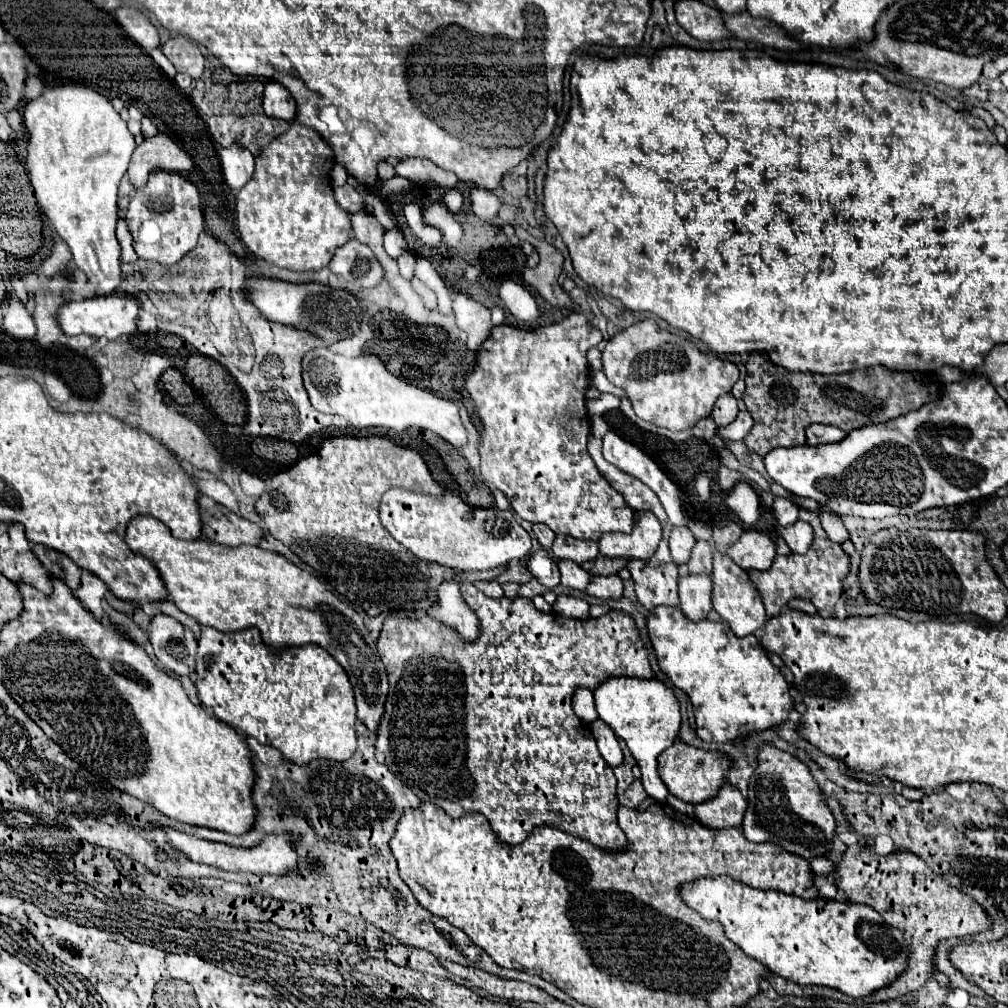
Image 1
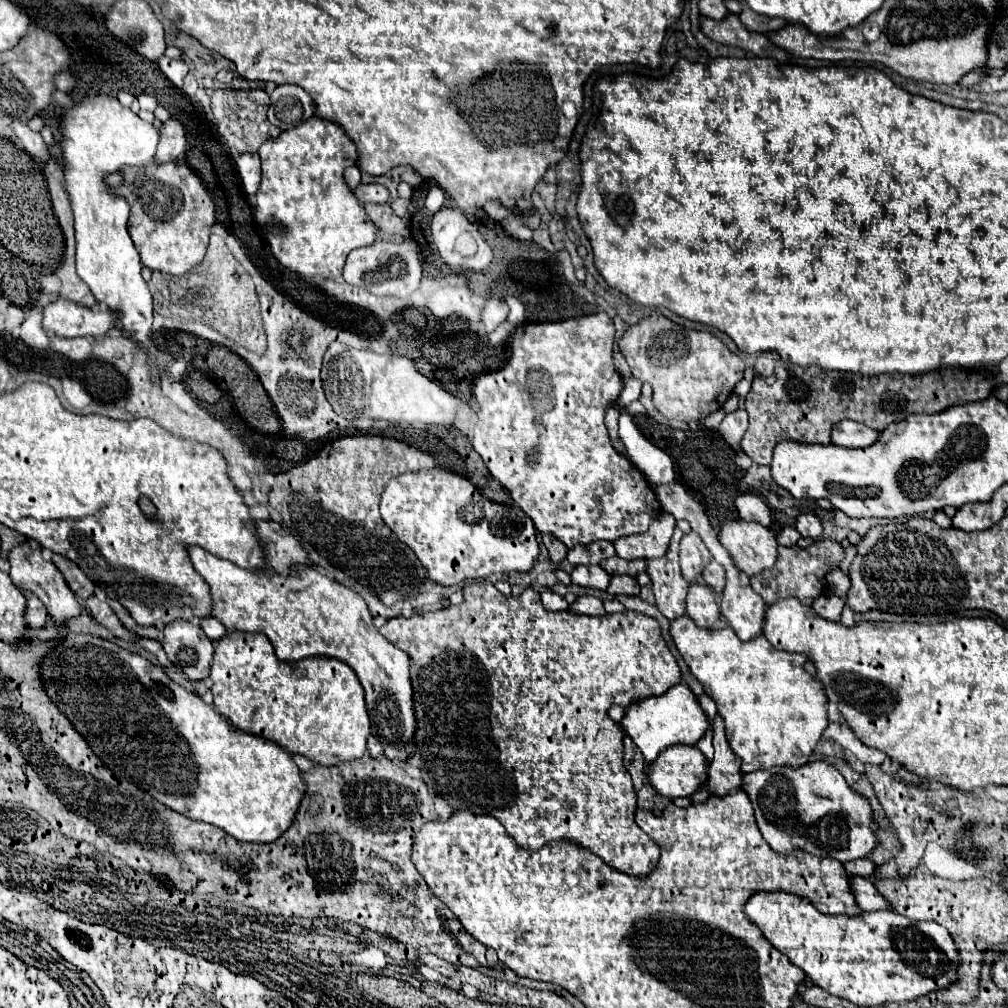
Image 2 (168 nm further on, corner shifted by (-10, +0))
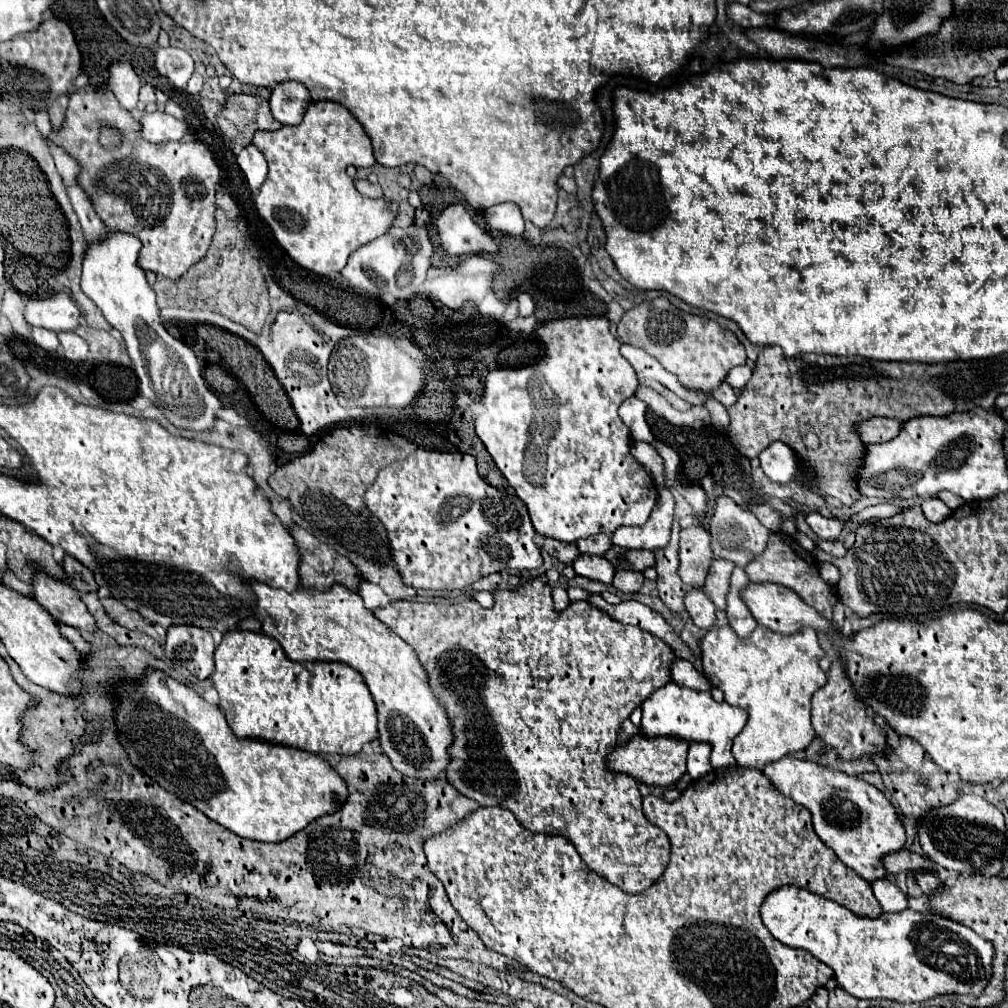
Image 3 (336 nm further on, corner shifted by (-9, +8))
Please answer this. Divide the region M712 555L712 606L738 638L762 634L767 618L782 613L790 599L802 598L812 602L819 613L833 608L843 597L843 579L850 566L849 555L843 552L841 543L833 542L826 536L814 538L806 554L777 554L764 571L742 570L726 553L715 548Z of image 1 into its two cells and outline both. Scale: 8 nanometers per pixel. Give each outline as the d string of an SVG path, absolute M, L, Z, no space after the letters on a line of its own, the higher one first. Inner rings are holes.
M826 536L814 538L806 554L791 553L774 557L772 564L764 571L747 571L750 580L758 589L767 618L773 618L787 608L790 599L802 598L812 602L819 613L833 608L843 597L843 579L850 566L849 555L843 552L841 543L833 542Z
M715 548L712 551L713 569L712 578L712 606L720 615L722 621L727 622L732 632L741 638L743 636L762 634L767 617L762 599L754 583L750 580L747 571L723 553Z

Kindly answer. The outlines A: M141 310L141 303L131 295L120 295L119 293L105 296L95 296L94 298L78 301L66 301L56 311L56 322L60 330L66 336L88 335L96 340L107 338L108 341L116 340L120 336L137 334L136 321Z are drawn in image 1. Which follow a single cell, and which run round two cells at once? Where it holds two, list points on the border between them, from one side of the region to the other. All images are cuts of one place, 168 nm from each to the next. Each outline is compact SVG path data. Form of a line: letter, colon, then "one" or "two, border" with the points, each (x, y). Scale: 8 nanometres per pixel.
A: one

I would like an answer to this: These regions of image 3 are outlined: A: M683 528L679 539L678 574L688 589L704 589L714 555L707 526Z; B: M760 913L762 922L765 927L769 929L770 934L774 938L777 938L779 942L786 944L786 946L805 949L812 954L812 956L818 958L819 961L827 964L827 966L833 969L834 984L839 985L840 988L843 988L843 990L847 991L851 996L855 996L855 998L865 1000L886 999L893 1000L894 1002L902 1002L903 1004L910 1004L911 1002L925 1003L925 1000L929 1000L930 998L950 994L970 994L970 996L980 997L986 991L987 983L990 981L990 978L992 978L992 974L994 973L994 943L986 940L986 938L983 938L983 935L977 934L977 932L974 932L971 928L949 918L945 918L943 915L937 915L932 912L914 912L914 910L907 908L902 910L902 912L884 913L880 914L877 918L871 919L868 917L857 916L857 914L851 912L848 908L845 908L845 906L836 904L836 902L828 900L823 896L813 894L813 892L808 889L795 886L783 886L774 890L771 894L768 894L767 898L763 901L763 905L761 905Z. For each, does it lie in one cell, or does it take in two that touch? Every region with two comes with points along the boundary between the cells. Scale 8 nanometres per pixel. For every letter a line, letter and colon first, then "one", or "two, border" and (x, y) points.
A: one
B: one

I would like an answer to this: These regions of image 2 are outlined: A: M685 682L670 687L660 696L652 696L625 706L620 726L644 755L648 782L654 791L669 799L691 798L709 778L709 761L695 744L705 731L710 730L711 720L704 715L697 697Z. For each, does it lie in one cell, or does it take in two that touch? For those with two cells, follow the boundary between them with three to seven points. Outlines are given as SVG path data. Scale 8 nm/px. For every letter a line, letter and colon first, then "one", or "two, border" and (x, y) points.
A: two, border (694, 745), (670, 745), (653, 762), (647, 765)

